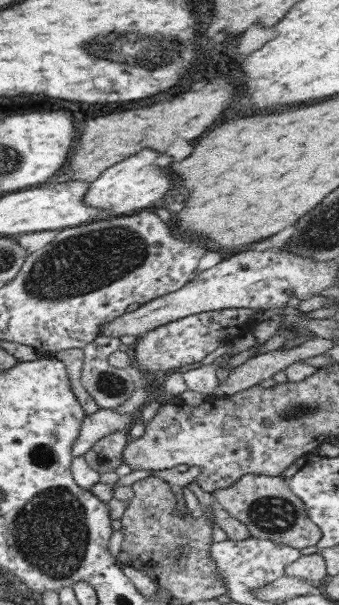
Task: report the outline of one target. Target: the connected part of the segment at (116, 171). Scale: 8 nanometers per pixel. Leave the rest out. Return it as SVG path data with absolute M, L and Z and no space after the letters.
M148 147L142 149L138 154L135 153L108 167L98 179L89 185L87 195L83 196L83 202L87 206L99 208L100 218L129 216L140 210L153 209L151 205L159 203L159 199L163 199L165 191L171 189L171 185L173 185L173 177L169 173L165 173L161 167L153 164L160 154L159 151Z

